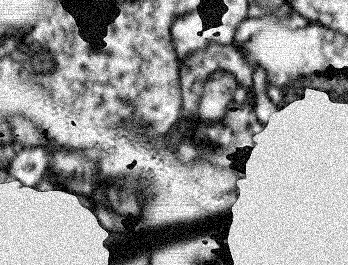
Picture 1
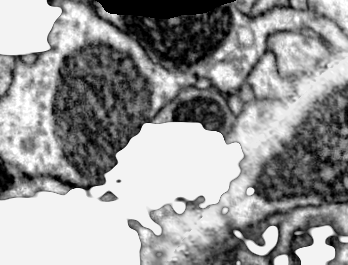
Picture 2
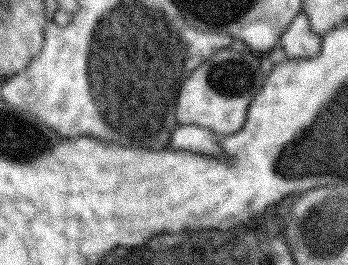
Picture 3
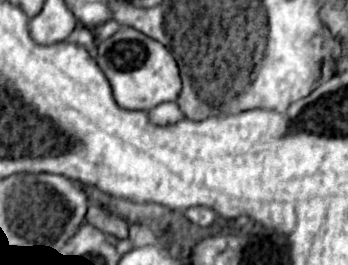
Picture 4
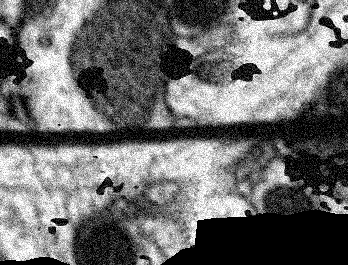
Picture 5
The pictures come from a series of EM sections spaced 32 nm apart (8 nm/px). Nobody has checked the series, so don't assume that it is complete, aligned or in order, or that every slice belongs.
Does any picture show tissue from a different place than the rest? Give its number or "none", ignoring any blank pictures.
1

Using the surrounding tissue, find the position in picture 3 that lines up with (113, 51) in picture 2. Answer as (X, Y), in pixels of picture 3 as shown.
(147, 12)

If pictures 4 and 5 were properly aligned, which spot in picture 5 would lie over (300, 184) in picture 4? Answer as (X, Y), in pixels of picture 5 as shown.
(56, 171)

